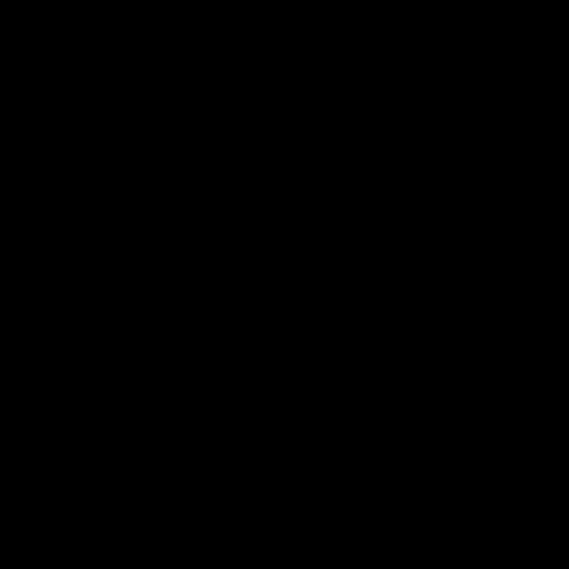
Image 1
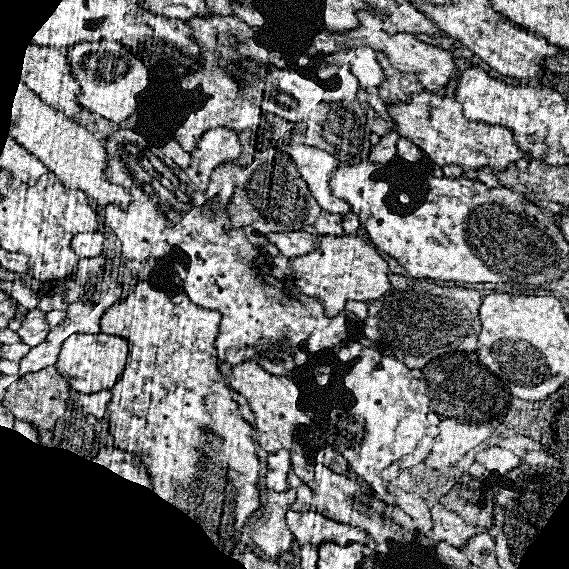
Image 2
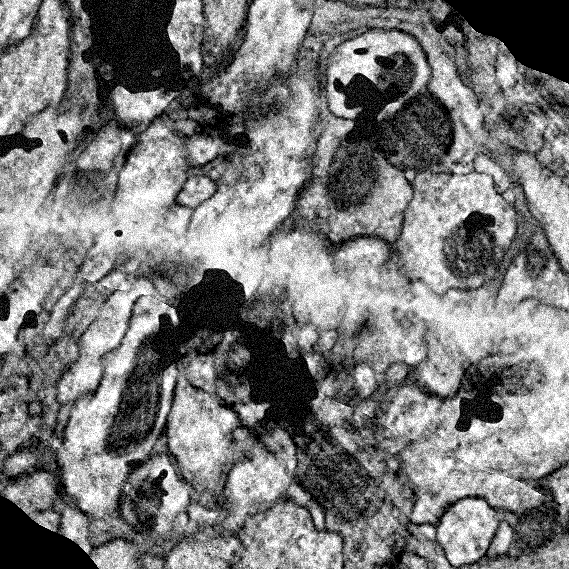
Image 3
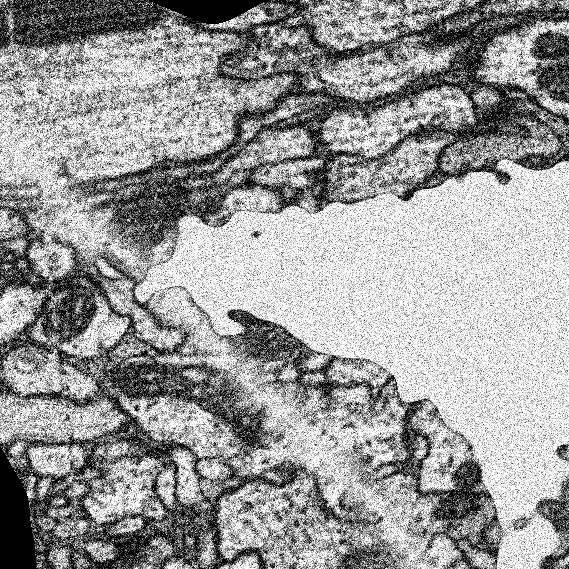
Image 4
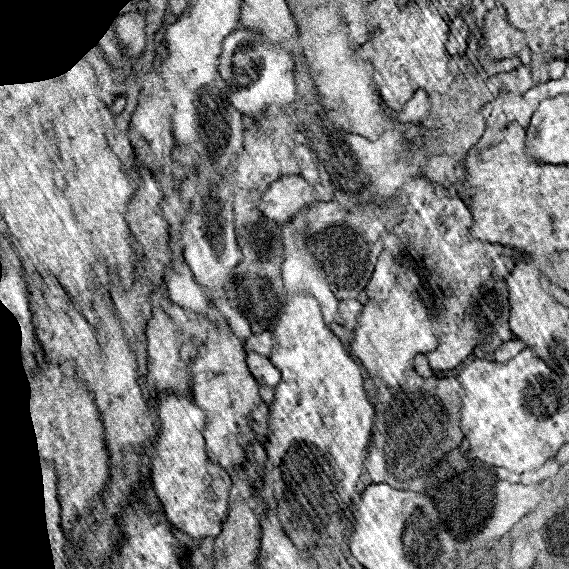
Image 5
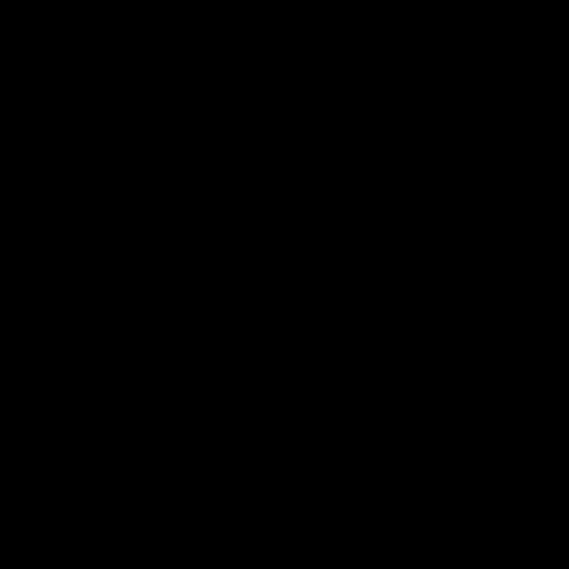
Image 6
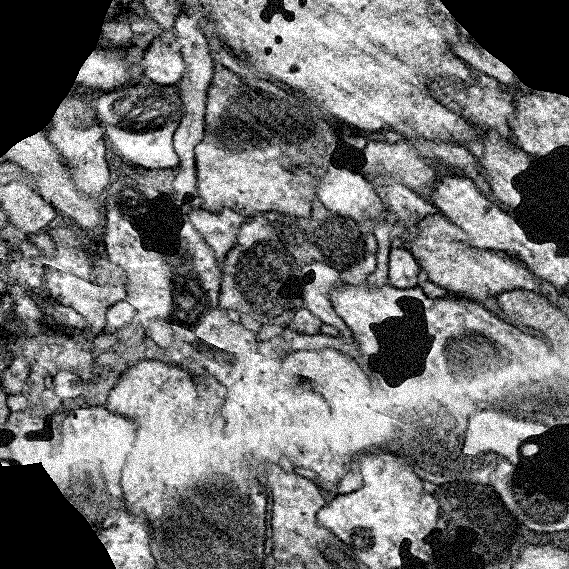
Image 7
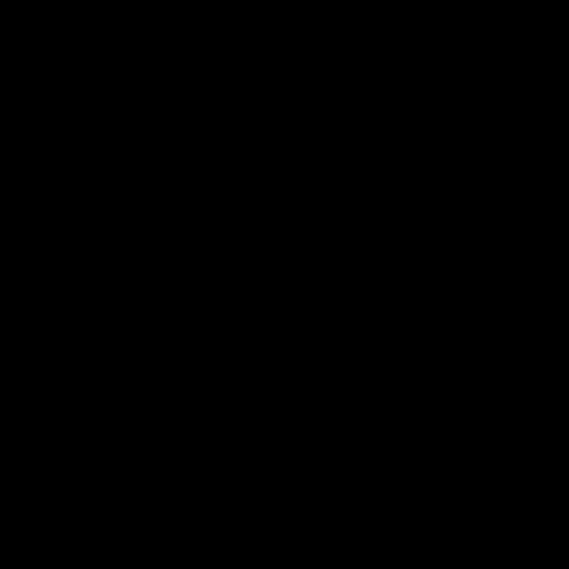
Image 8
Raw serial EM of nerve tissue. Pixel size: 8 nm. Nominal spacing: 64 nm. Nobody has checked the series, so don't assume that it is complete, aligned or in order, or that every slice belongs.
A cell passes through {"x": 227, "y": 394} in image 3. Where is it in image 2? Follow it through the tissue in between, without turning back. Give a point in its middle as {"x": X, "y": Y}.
{"x": 316, "y": 166}

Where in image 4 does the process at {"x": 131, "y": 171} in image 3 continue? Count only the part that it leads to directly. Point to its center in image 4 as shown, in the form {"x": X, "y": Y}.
{"x": 374, "y": 185}

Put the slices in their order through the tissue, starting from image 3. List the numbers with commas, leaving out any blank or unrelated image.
3, 5, 2, 4, 7

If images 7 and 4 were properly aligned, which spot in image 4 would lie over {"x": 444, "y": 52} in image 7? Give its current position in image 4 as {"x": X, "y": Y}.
{"x": 224, "y": 39}

